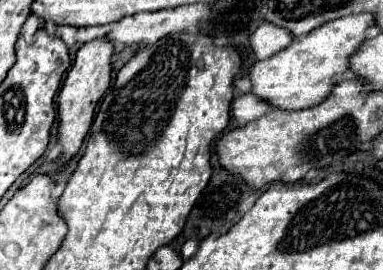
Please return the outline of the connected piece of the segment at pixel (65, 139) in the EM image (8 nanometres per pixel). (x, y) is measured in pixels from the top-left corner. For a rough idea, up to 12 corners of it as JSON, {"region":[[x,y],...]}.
{"region":[[112,45],[80,47],[58,93],[58,165],[90,131],[110,87]]}

